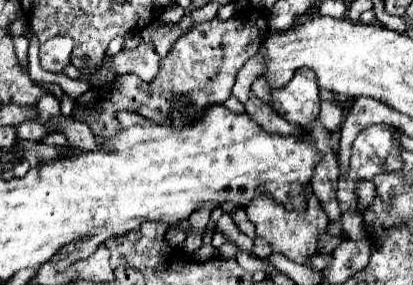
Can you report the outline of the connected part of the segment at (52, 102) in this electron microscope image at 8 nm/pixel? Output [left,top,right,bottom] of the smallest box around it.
[37,95,61,119]

